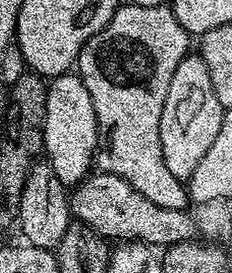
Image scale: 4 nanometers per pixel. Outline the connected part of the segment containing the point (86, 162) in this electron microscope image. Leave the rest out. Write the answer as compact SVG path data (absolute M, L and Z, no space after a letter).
M76 74L55 77L47 87L44 124L46 161L65 186L75 186L94 168L98 142L94 102L90 102L90 90L86 90L86 86Z

